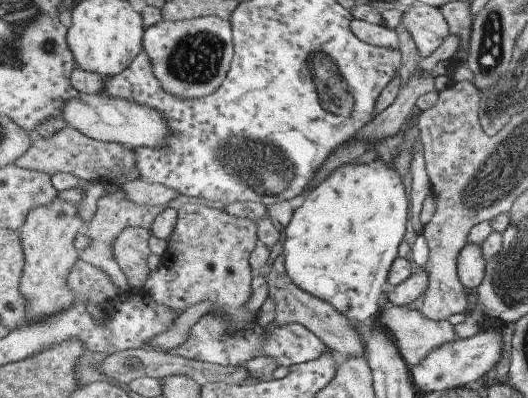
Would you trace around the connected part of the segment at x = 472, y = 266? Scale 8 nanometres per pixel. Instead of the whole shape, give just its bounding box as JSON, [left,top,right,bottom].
[458,244,487,289]

